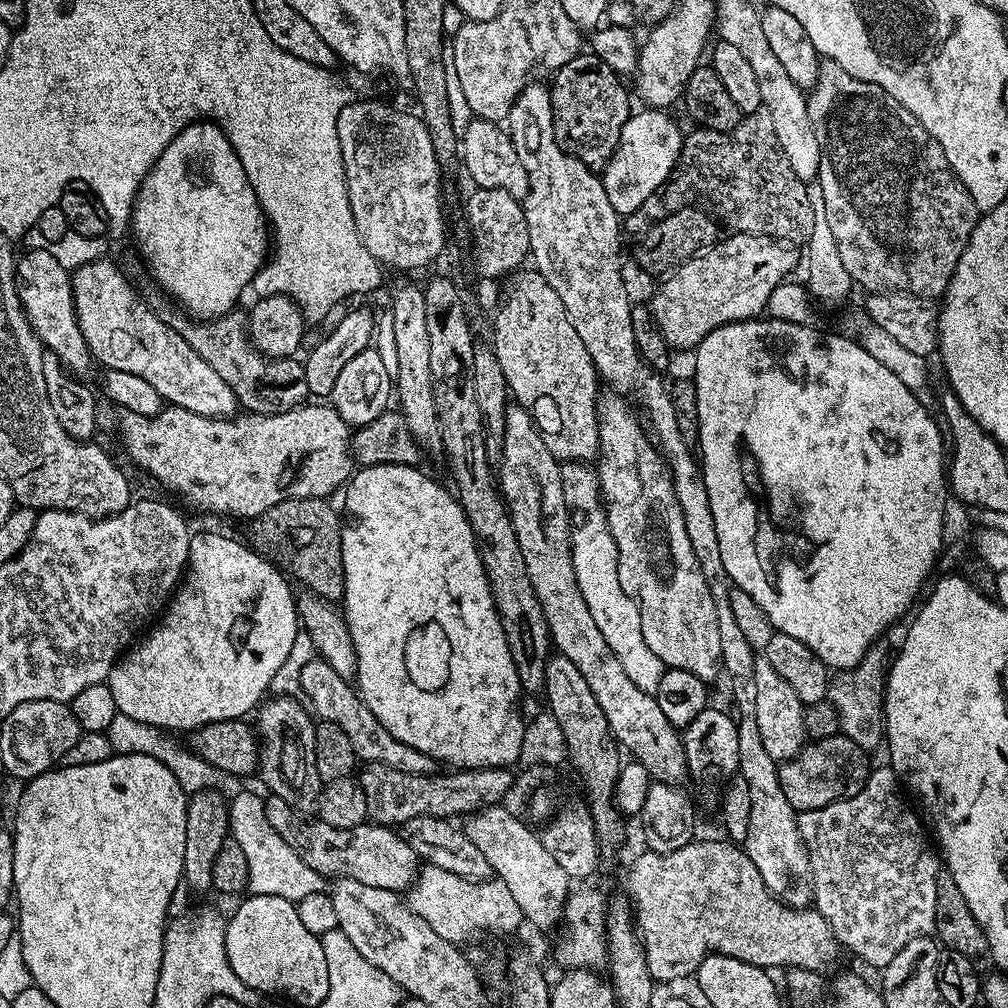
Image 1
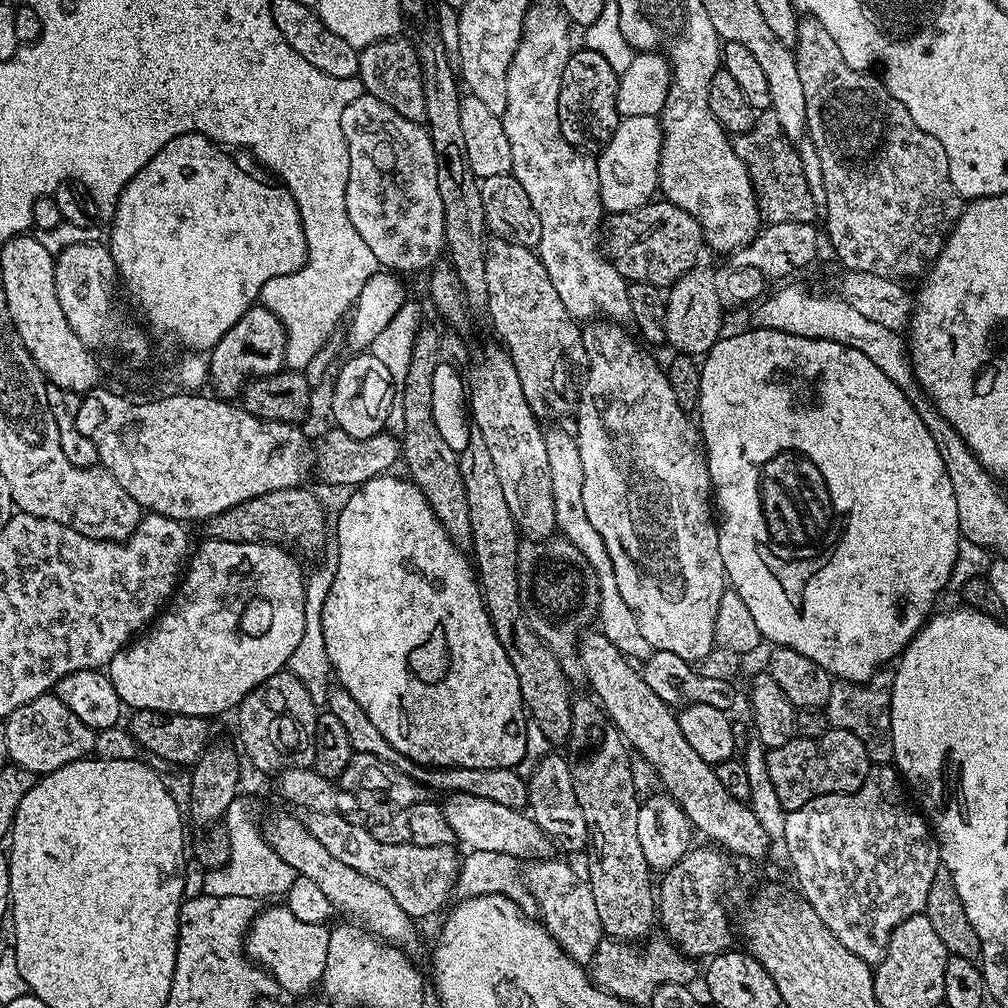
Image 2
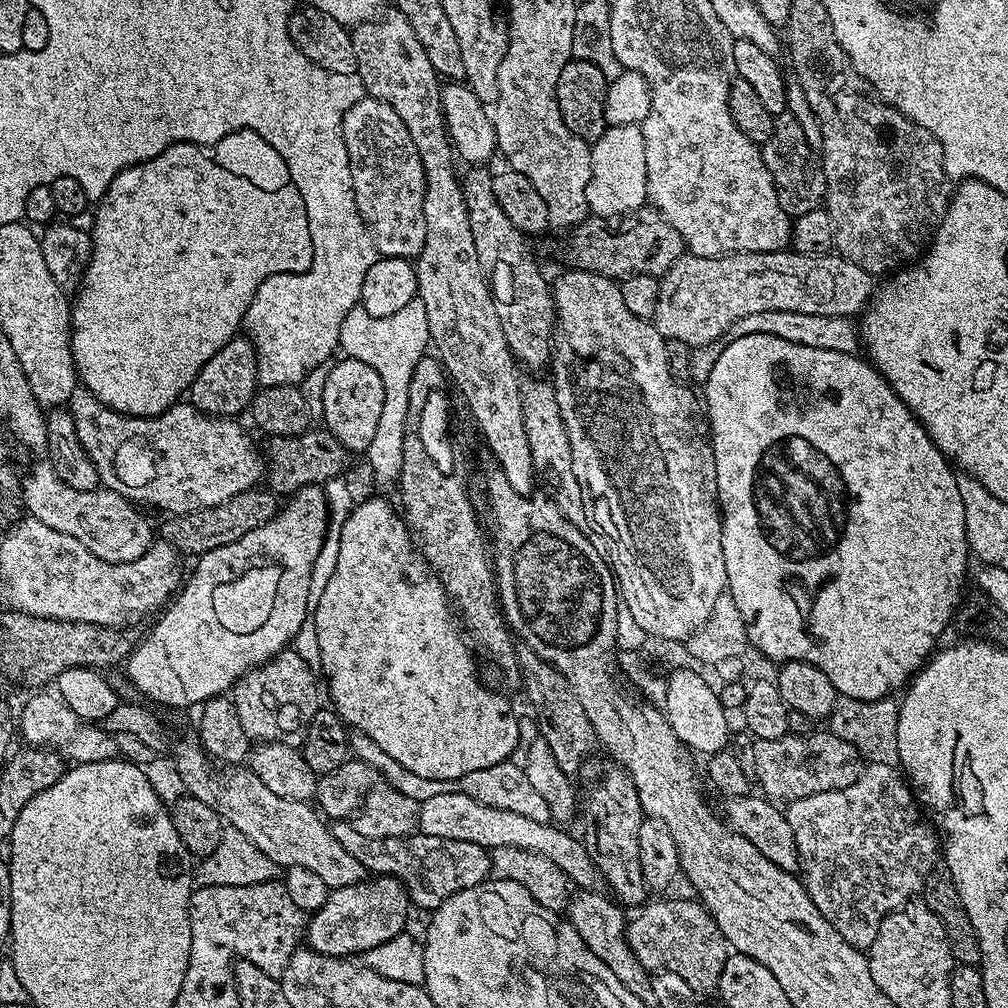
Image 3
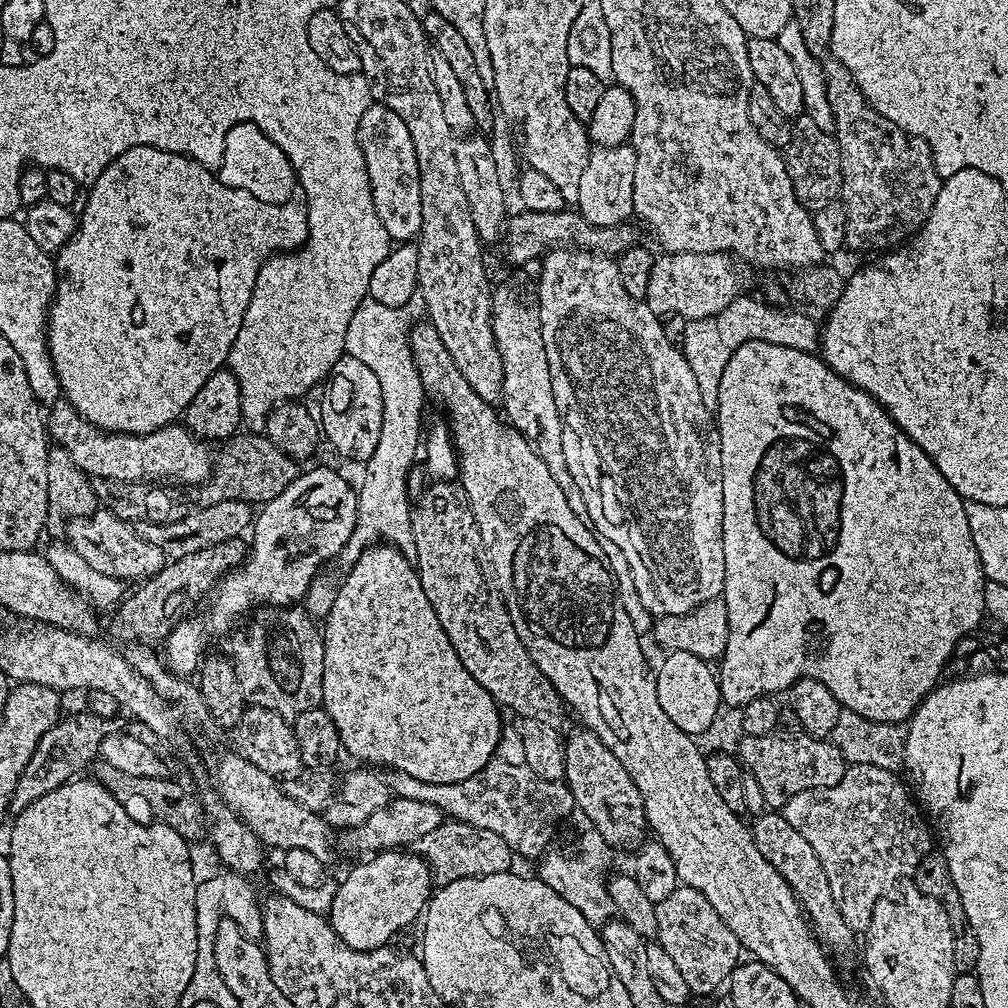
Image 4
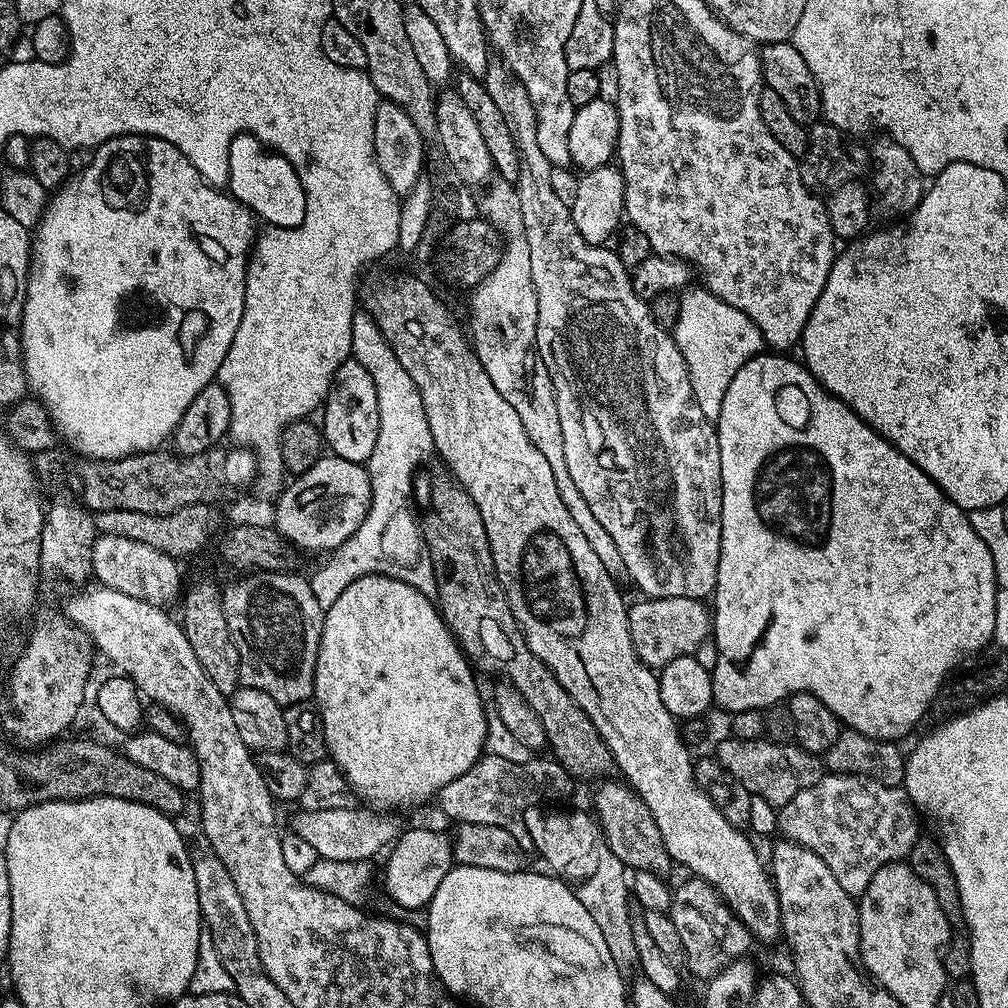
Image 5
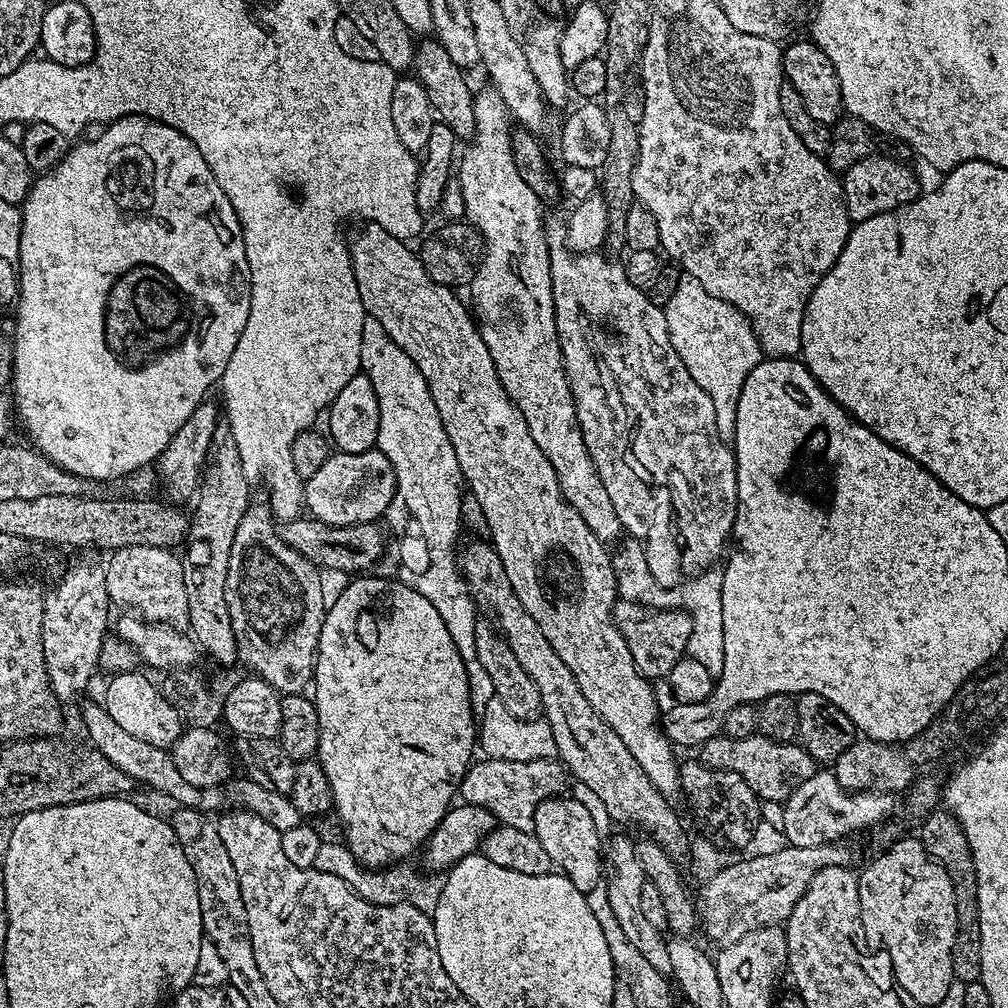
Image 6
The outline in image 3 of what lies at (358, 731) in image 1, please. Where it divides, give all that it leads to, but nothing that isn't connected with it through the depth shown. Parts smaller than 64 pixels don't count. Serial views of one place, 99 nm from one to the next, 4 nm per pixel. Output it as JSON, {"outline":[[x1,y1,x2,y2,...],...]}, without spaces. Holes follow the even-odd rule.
{"outline":[[353,731,351,733,350,752,355,759,366,762,366,766,373,768,377,777,382,778,387,787,406,794,407,798,414,798,421,802,433,797,434,794,453,791,454,794,466,794,467,797,474,798,482,806,513,811,515,814,522,814,525,818,532,818,536,822,549,823,546,798,542,798,542,794,538,794,538,790,534,790,534,786,530,786,530,778,526,778,524,769,519,763,505,762,486,766,486,770,474,770,474,774,462,774,462,778,457,780,435,780,434,778,422,778,418,774,414,774,414,770,406,770,406,766,402,766,402,762,394,762,394,758,390,758,390,754,386,754,386,750,382,750,382,746,378,746,378,742,374,742,374,738,366,738,366,734,361,732]]}

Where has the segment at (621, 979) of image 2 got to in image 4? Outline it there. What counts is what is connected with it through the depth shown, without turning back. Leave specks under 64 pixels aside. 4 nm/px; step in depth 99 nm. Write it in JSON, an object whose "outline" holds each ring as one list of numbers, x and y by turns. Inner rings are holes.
{"outline":[[679,886,670,897,656,904,655,920,657,943,676,963,691,995,712,994,731,979,742,958,740,943,701,891]]}

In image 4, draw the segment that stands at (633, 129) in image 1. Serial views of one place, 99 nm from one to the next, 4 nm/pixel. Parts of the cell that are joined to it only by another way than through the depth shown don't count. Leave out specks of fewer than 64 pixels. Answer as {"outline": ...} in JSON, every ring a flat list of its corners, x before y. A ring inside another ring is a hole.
{"outline":[[628,142,589,151,586,170,582,170,582,179,578,181,578,202,575,205,586,222,606,228,627,224,633,219,635,161,636,155]]}

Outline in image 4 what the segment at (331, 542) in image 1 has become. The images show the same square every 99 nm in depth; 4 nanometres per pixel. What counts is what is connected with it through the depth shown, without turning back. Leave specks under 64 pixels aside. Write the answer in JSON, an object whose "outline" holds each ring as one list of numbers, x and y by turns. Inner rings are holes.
{"outline":[[244,500,214,502,214,506,205,508,196,506,191,510,193,512,186,513,184,517,181,515,179,518,172,518,159,524,141,520,135,525,135,530,146,542,161,548,165,557,177,560,186,554,198,554,198,550,206,550,206,546,214,546,218,542,239,540,254,524,253,505]]}

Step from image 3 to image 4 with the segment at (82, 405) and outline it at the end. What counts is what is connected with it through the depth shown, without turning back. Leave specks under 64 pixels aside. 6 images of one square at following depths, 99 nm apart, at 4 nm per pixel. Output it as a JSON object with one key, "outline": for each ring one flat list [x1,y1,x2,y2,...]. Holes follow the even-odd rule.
{"outline":[[63,398,55,400,46,412,46,427,51,443,57,448,66,450,70,458,90,478,99,480,122,480,132,486,137,482,168,482,164,480,177,480,180,484,192,484,199,486,208,479,212,473,214,452,199,436,193,436,183,423,177,422,168,425,167,428,159,428,153,432,147,432,145,436,130,434,129,432,106,432,104,429,94,426,68,400]]}

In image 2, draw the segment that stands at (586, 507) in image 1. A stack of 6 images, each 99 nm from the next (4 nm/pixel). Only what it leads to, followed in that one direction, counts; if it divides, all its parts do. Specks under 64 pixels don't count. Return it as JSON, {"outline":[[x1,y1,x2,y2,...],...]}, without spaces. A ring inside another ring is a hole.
{"outline":[[548,428,544,434,546,442,546,459,550,461,550,490,554,490,554,514,559,535,575,546,581,554,592,575,596,577,596,585,600,587,600,606,598,609,598,628,614,646,625,656,636,662,644,662,652,655,654,649,642,630,638,630,638,618,626,606,622,594,618,590,618,582,614,574,614,566,610,562,610,554,606,550,606,542,602,542,602,534,594,530,590,518,586,518,586,505,582,503,582,454,578,454,576,437,571,431,563,432,560,428]]}

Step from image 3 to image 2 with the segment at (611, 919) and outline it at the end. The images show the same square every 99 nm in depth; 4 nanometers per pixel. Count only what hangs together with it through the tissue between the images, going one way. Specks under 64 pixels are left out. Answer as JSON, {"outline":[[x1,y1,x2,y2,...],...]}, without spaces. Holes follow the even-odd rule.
{"outline":[[533,859,527,865,529,868,523,869,522,879,536,900,539,919,560,944,560,949,577,962,588,962,602,939,598,906,594,906,594,894,587,879,581,873,579,876,566,861,556,859]]}

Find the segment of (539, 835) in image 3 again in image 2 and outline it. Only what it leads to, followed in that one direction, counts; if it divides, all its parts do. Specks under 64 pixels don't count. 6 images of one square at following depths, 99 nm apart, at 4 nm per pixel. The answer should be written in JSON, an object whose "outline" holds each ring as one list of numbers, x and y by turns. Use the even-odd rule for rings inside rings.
{"outline":[[465,792,451,793,445,800,443,814,463,851,504,853,519,860,549,859,553,855,552,841,525,811]]}

